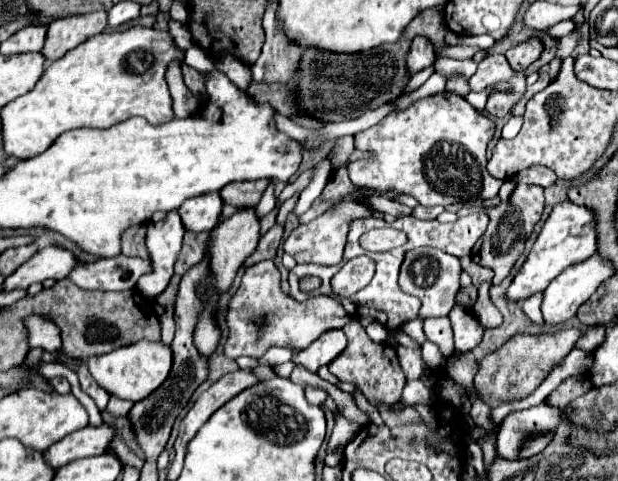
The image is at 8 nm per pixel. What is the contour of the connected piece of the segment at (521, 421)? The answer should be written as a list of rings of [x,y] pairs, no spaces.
[[[545,403],[507,415],[501,423],[501,433],[497,433],[499,455],[503,459],[515,459],[517,451],[521,451],[521,439],[525,439],[525,435],[531,435],[533,431],[557,429],[561,421],[567,421],[565,415]]]

